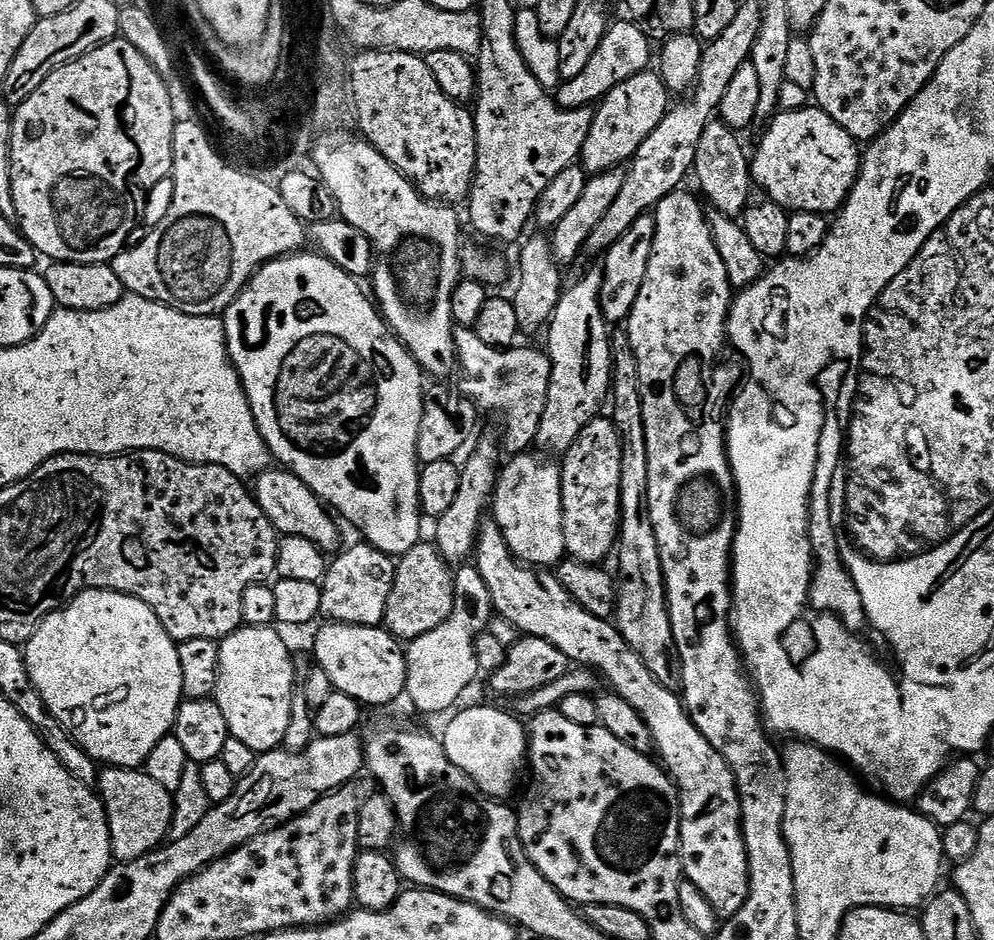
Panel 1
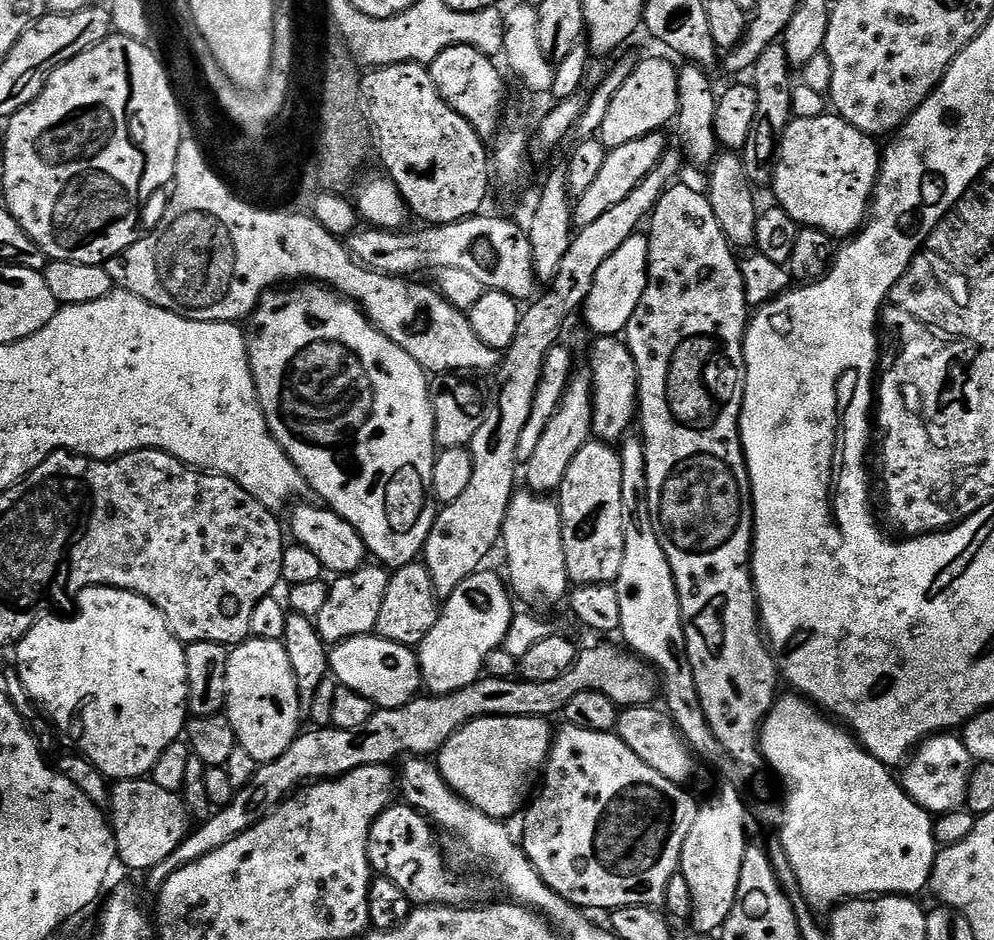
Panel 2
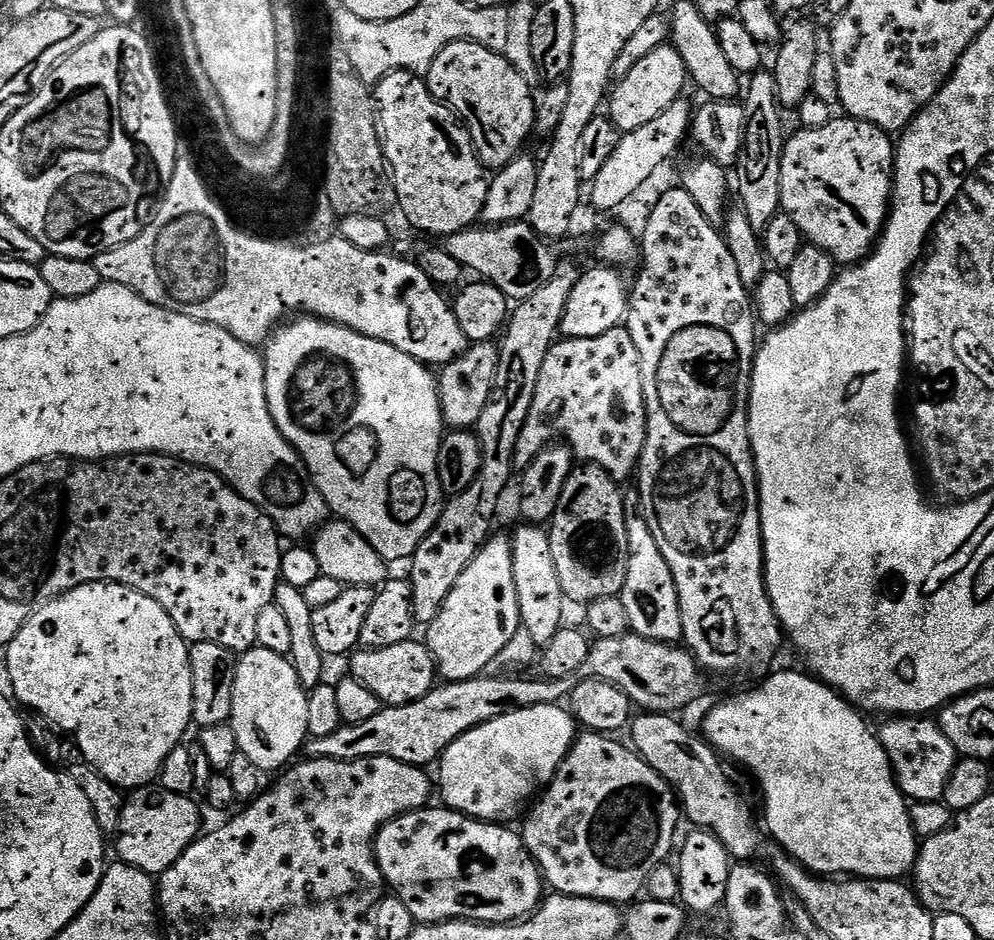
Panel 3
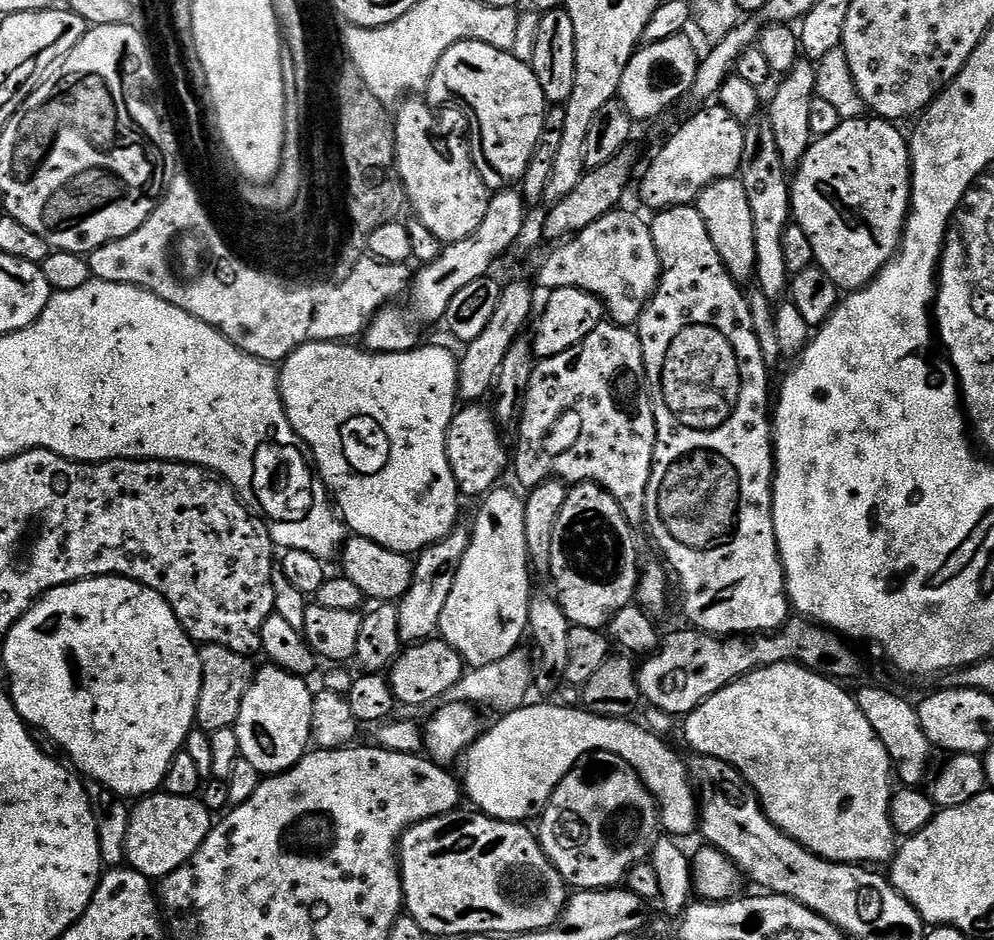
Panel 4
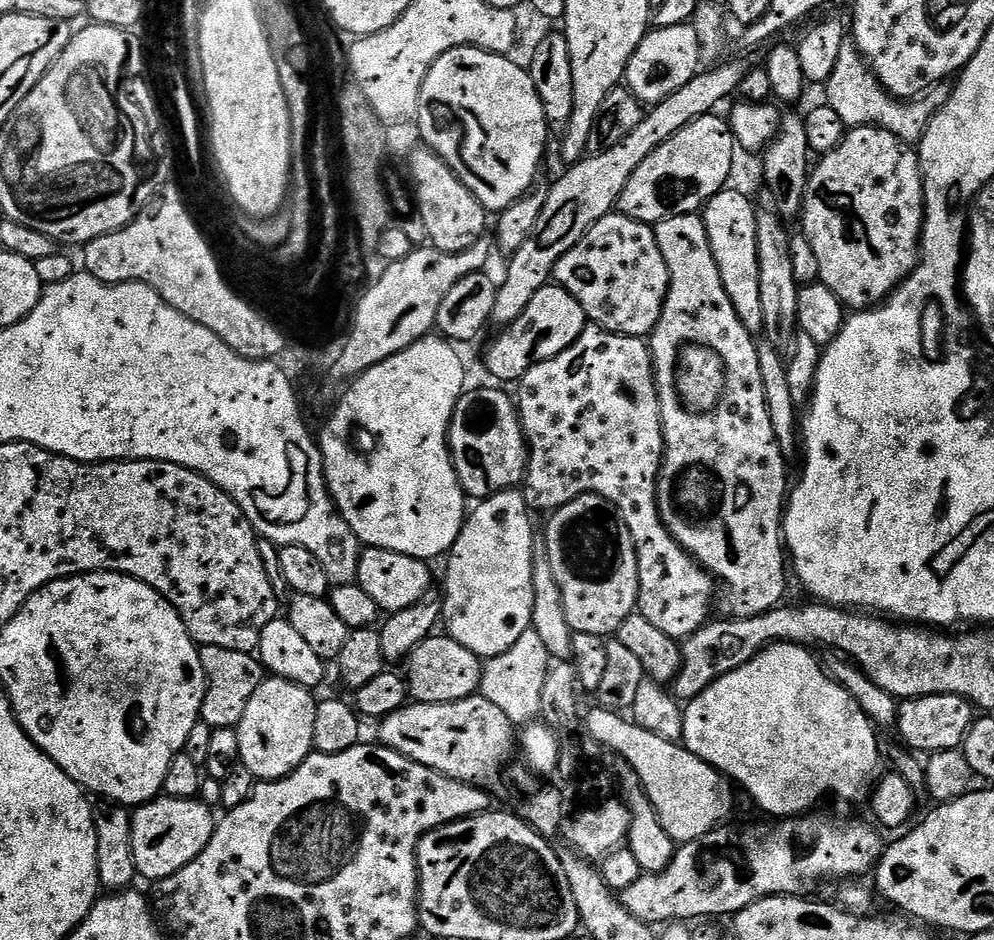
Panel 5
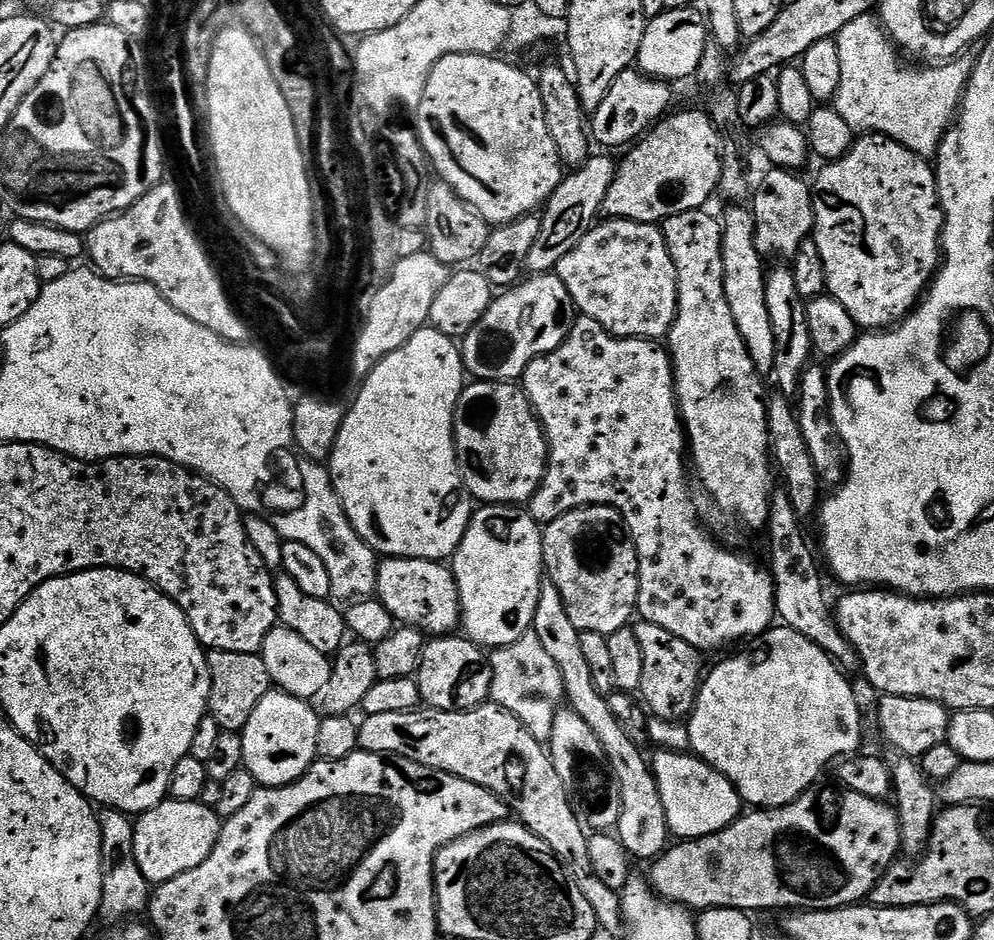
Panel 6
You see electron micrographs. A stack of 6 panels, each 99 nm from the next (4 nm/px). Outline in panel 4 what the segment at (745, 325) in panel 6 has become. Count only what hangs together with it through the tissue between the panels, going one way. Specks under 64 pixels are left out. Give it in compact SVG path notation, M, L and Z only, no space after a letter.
M736 176L722 178L702 190L694 207L702 214L702 222L706 222L706 230L710 230L710 242L714 242L714 250L718 250L718 258L722 258L726 270L736 279L737 284L751 285L756 274L756 255L754 218L750 214L750 202L746 198L746 186L742 186Z

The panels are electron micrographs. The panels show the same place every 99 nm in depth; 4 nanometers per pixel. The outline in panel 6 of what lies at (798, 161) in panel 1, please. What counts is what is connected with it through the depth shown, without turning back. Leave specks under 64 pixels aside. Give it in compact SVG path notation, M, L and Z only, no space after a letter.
M864 134L853 143L851 150L840 160L834 160L823 165L824 169L816 176L816 184L811 185L812 205L816 227L814 239L818 246L818 254L822 254L822 266L826 266L827 295L842 302L846 314L854 318L857 329L860 330L888 330L897 322L904 319L909 312L919 305L926 289L931 285L935 275L940 271L942 263L942 237L944 234L944 212L940 209L940 195L936 185L936 170L928 164L919 152L912 152L906 146L894 142L889 136Z

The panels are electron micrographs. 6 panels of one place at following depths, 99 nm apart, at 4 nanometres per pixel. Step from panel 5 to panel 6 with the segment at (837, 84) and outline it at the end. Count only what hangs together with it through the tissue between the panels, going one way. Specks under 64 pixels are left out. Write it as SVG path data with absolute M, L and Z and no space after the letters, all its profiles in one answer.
M869 14L867 16L859 16L858 18L854 18L854 22L850 22L850 26L842 26L842 30L836 35L834 38L836 45L838 46L838 58L842 58L842 82L840 83L840 89L838 90L838 94L836 95L835 101L834 101L834 107L838 114L842 114L842 118L846 118L846 122L848 125L852 128L853 133L856 134L875 134L877 136L889 136L891 140L894 142L898 142L902 146L906 146L910 151L912 152L919 152L921 154L935 154L937 150L940 149L940 143L944 140L944 134L948 131L949 128L952 127L958 113L960 110L960 102L964 99L964 92L968 89L968 83L970 82L970 78L972 77L972 69L969 67L969 65L966 63L963 64L963 59L957 58L955 60L949 60L947 62L940 62L937 63L935 66L920 66L916 68L904 68L904 63L906 63L905 57L901 55L901 53L898 51L895 44L892 43L889 35L887 32L884 31L879 19L875 15Z

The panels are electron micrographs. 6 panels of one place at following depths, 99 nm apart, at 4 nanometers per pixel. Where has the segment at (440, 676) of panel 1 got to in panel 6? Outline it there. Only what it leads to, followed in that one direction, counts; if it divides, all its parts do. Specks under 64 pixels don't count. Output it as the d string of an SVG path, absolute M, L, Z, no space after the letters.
M486 504L472 514L462 542L450 557L460 595L462 632L485 650L508 647L528 633L534 622L540 586L546 576L541 525L523 507Z

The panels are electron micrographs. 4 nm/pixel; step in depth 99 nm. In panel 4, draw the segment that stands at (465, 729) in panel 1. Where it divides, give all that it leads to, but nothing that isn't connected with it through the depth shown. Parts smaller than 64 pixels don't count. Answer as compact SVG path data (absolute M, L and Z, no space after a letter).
M528 702L524 707L512 713L501 715L492 729L485 731L468 747L462 757L464 776L462 775L462 792L472 799L471 807L492 816L496 820L515 820L528 822L532 815L543 813L554 790L585 758L597 752L614 754L626 762L642 778L642 782L650 790L660 808L662 828L669 837L681 838L697 831L700 823L700 801L698 788L689 765L667 744L663 735L656 735L648 730L643 723L631 724L628 718L606 718L588 711L583 706L563 708L560 704L533 704Z

